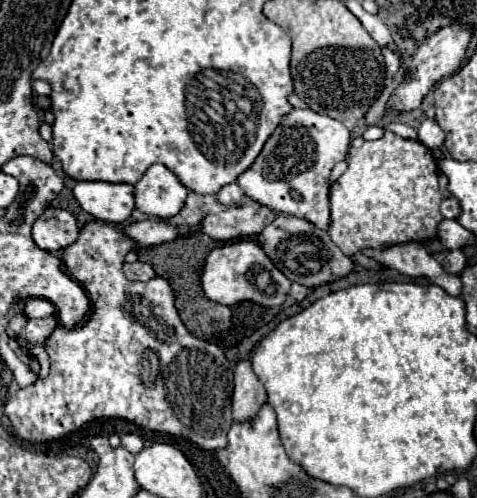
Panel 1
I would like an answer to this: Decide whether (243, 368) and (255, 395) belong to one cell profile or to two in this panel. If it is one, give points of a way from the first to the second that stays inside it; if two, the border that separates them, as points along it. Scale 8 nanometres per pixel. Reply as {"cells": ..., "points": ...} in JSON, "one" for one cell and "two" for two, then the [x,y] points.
{"cells":"one","points":[[248,381]]}

